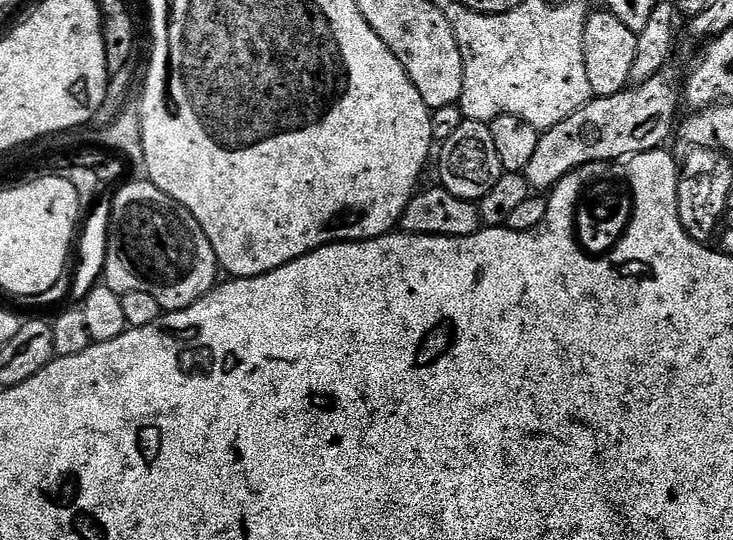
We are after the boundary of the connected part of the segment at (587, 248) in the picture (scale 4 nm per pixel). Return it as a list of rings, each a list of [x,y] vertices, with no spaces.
[[[601,162],[576,168],[571,175],[576,179],[573,219],[570,221],[571,244],[574,250],[582,250],[587,259],[606,260],[624,244],[624,239],[632,232],[635,223],[636,184],[632,179],[632,168],[627,162]]]

